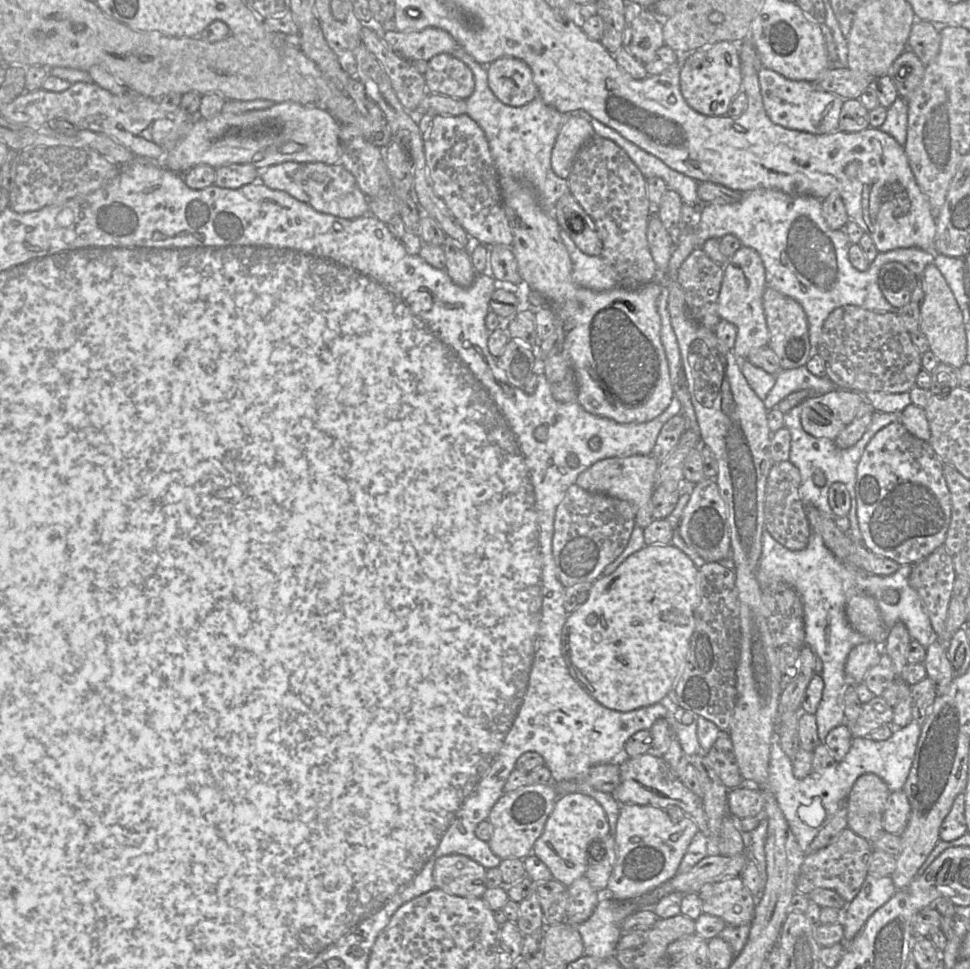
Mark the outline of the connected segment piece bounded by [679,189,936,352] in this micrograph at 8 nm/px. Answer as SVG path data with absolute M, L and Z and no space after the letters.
M757 189L757 190L753 190L747 193L743 193L742 194L742 198L740 201L734 203L734 204L714 204L714 203L709 203L709 204L702 204L701 206L701 210L695 211L695 214L692 218L692 220L683 225L682 227L682 231L681 231L681 235L679 238L679 242L692 230L697 229L697 246L698 247L702 247L702 245L705 243L706 240L710 239L710 238L717 238L717 239L721 239L722 237L724 237L727 234L732 234L735 237L737 237L741 244L743 246L749 247L754 249L759 256L762 259L764 268L765 268L765 277L766 277L766 283L767 283L767 287L771 287L774 290L780 292L783 295L786 295L790 298L793 298L794 300L796 300L804 309L804 312L807 316L807 320L808 320L808 326L809 326L809 340L810 340L810 344L812 347L813 352L816 350L816 347L818 345L820 336L821 336L821 332L822 332L822 328L823 328L823 324L826 320L826 318L829 316L829 314L836 308L841 307L843 305L855 305L855 306L859 306L861 308L870 310L870 311L874 311L874 312L878 312L878 313L897 313L897 308L895 308L894 306L892 306L884 297L880 287L879 287L879 271L880 268L888 263L888 262L899 262L901 264L903 264L907 269L909 269L913 274L915 274L918 278L921 276L921 274L923 273L924 269L930 265L930 264L934 264L934 257L936 255L936 252L934 250L924 250L921 248L898 248L898 249L894 249L891 251L887 251L887 252L878 252L876 258L870 263L869 268L866 271L858 271L857 269L854 268L854 266L851 264L849 257L848 257L848 252L849 252L849 248L851 246L851 242L847 236L847 233L845 231L845 229L839 229L839 230L831 230L822 215L822 200L813 197L813 196L809 196L809 195L789 195L786 194L782 191L779 190L771 190L771 189Z

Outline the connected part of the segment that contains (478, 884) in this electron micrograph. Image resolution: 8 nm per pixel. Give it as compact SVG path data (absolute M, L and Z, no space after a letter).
M460 854L438 858L433 868L435 888L461 897L481 898L487 890L486 868Z

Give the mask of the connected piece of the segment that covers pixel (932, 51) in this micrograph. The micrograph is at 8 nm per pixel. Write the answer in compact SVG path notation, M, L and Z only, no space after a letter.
M916 20L908 37L908 49L926 66L937 56L940 48L940 26Z

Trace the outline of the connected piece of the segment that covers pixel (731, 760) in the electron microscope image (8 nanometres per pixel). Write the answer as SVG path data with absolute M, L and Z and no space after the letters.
M720 731L717 740L706 753L710 766L728 789L748 784L741 775L728 731Z

